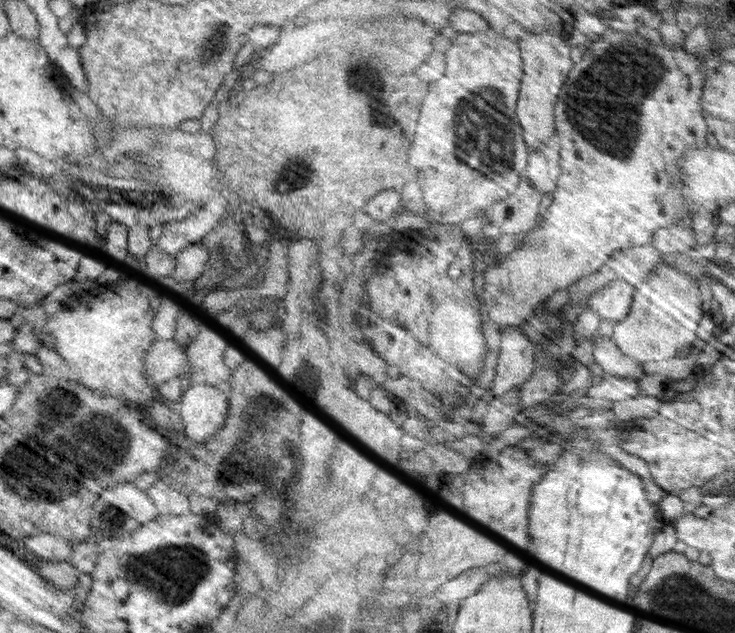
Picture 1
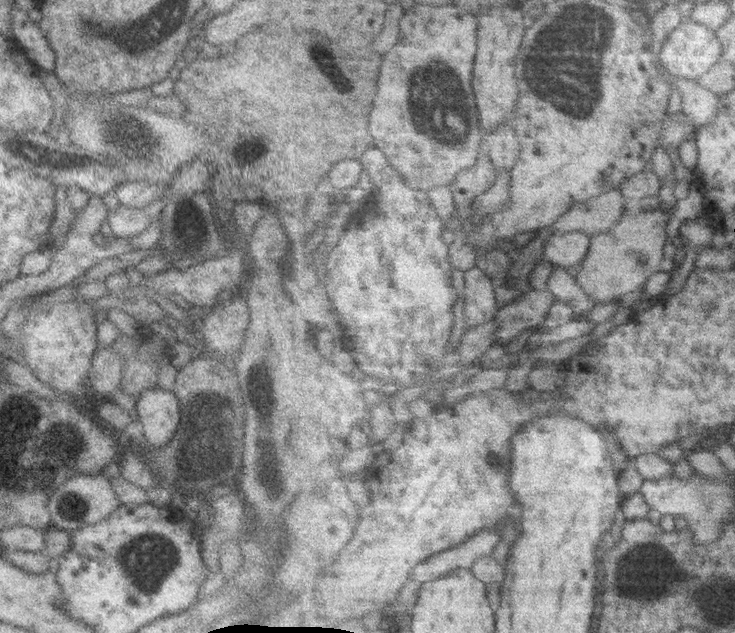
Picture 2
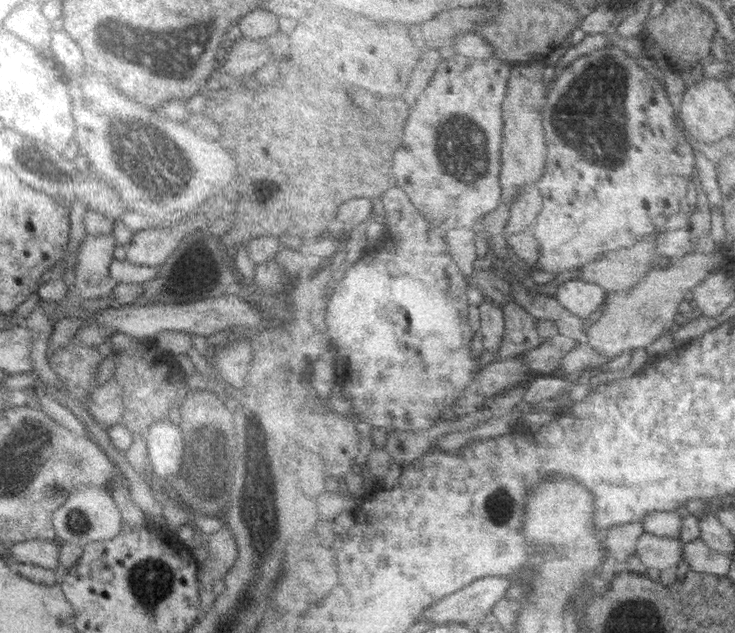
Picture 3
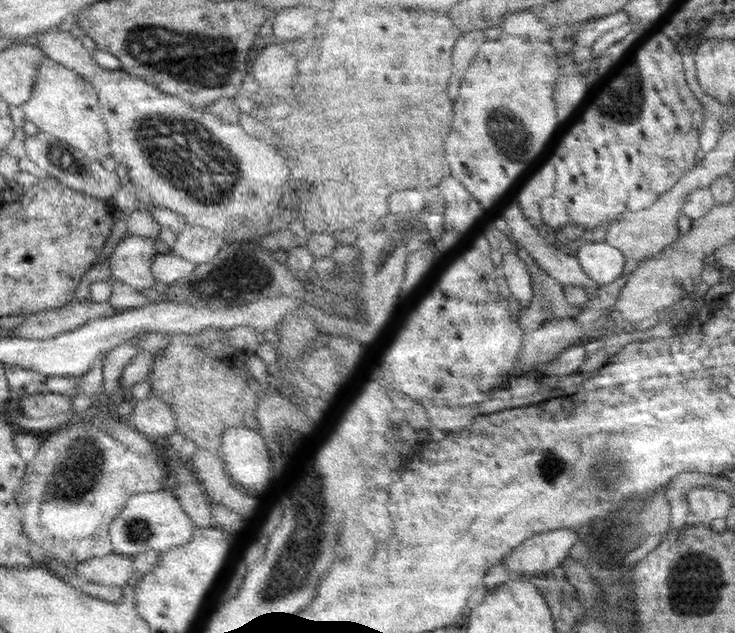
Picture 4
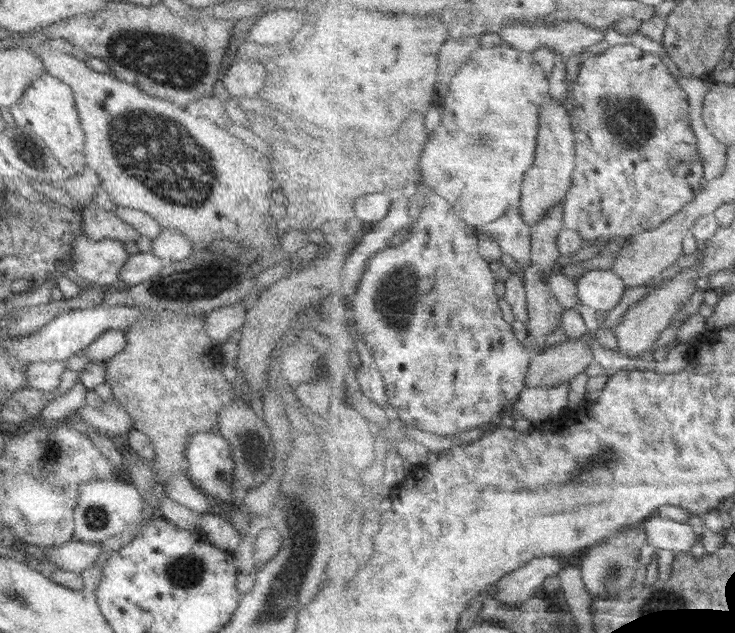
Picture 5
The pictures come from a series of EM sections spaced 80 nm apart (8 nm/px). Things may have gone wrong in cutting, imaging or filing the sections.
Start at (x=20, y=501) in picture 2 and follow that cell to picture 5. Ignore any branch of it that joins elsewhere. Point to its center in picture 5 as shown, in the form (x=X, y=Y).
(x=33, y=485)

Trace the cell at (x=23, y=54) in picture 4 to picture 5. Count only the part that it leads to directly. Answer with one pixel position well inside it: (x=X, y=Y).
(x=3, y=78)

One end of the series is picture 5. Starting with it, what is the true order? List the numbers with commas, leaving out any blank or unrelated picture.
5, 4, 3, 2, 1

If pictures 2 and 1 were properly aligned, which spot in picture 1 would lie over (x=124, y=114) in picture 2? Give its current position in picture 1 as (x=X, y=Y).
(x=162, y=149)

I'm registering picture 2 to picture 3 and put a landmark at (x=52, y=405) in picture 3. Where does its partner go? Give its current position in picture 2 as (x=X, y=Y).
(x=35, y=387)

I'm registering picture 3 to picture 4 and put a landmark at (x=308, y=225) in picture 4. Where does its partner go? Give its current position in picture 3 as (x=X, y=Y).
(x=255, y=230)

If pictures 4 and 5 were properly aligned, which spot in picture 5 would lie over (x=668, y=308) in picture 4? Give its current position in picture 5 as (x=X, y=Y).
(x=665, y=334)

